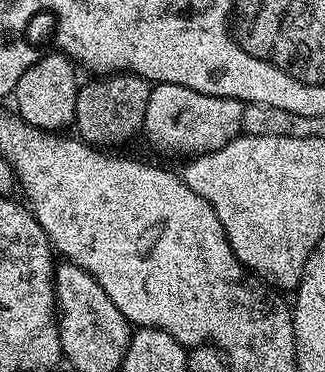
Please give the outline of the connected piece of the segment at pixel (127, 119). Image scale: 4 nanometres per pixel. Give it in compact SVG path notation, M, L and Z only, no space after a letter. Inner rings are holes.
M116 73L107 74L101 77L93 78L92 82L86 84L86 82L79 88L77 93L76 111L74 112L74 128L76 127L78 133L77 136L85 143L95 146L101 149L109 149L112 145L120 145L128 142L137 132L138 134L143 130L146 121L148 99L151 97L152 85L151 82L144 80L142 76L136 76L134 73Z

